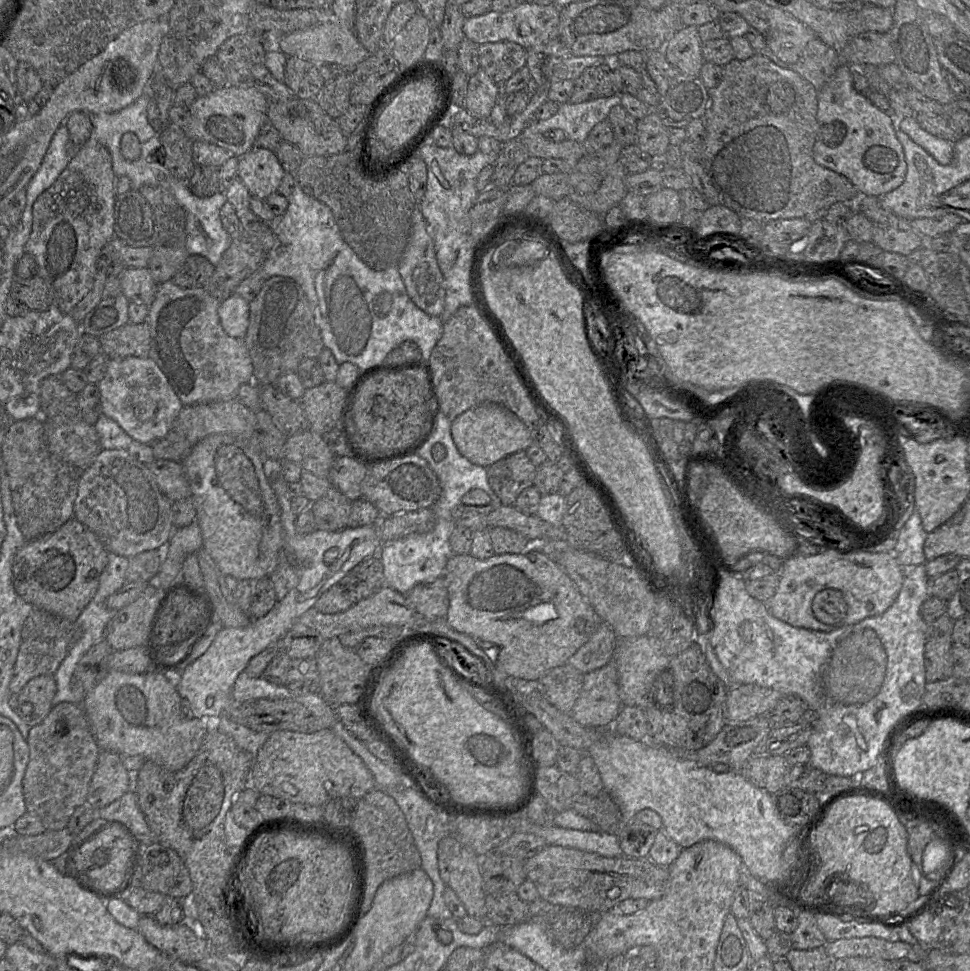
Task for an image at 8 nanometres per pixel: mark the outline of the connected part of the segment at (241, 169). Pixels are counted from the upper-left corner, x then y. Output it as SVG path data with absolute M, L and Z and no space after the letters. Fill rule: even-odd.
M253 147L239 157L237 174L251 197L264 200L277 192L285 171L274 151Z

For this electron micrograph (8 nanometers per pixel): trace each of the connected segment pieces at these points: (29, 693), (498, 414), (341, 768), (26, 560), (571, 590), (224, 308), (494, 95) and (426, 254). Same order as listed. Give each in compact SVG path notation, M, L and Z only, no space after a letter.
M54 675L32 678L18 693L16 714L30 727L39 724L50 712L55 693Z
M482 403L460 414L451 422L451 436L459 453L471 463L489 467L495 462L534 443L534 428L529 428L513 412L496 403Z
M331 729L313 733L278 730L268 735L255 755L249 771L249 786L260 795L323 806L341 797L360 800L375 788L375 780L361 758Z
M72 518L50 535L28 541L15 555L12 583L16 593L34 608L39 608L75 622L94 597L99 578L108 562L108 551L99 538L83 524Z
M532 545L522 553L495 554L488 559L478 559L471 554L453 553L448 559L443 577L447 581L449 598L449 608L445 617L446 621L458 632L497 645L499 647L498 670L500 672L505 671L511 677L525 680L539 680L549 670L567 663L568 659L591 638L602 622L594 608L579 591L570 576L553 558L550 558L540 549Z
M233 293L220 302L218 315L228 336L243 339L249 322L249 303L245 299Z
M481 69L468 78L465 109L474 117L488 119L499 99L499 85Z
M419 207L414 210L409 240L398 263L398 270L413 303L428 315L440 317L445 306L445 282L437 262L433 239Z

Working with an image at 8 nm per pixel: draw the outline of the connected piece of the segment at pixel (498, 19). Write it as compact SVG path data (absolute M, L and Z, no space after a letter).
M520 1L515 8L507 12L490 10L479 16L466 18L463 32L466 38L478 45L490 42L510 41L528 50L535 46L544 46L552 39L558 37L559 12L560 8L553 3L538 5Z

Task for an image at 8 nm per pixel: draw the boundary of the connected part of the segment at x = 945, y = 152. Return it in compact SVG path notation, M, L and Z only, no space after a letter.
M915 117L897 118L898 128L926 150L938 163L948 165L954 156L954 142L938 138L924 130Z

